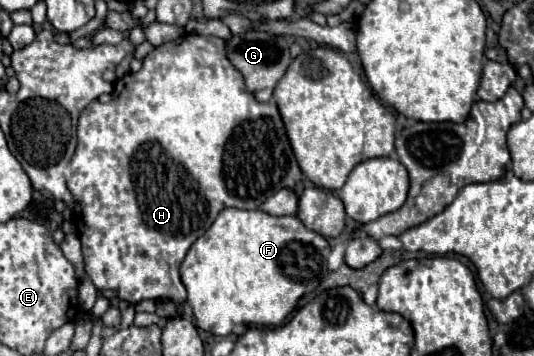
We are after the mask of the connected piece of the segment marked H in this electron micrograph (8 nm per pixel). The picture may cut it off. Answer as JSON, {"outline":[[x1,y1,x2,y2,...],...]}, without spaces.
{"outline":[[188,34,182,42,166,42,158,46,152,54,144,58,144,66,140,72,130,72,122,80,114,84,112,100,108,104,102,104,94,100,78,120,78,148,70,162,70,166,64,172,68,190,74,196,74,224,80,234,82,242,82,254,84,254,84,266,86,274,94,282,94,286,102,290,114,290,120,300,126,300,130,304,138,304,140,300,172,300,176,304,186,302,186,288,180,280,178,268,188,252,188,248,212,226,214,218,224,208,244,208,244,210,256,210,262,206,270,194,282,190,282,188,294,188,302,180,302,172,296,164,294,152,290,148,290,140,286,136,278,106,274,102,258,102,252,94,244,90,244,80,240,72,228,62,224,56,224,40,210,36,204,40,204,36]]}

